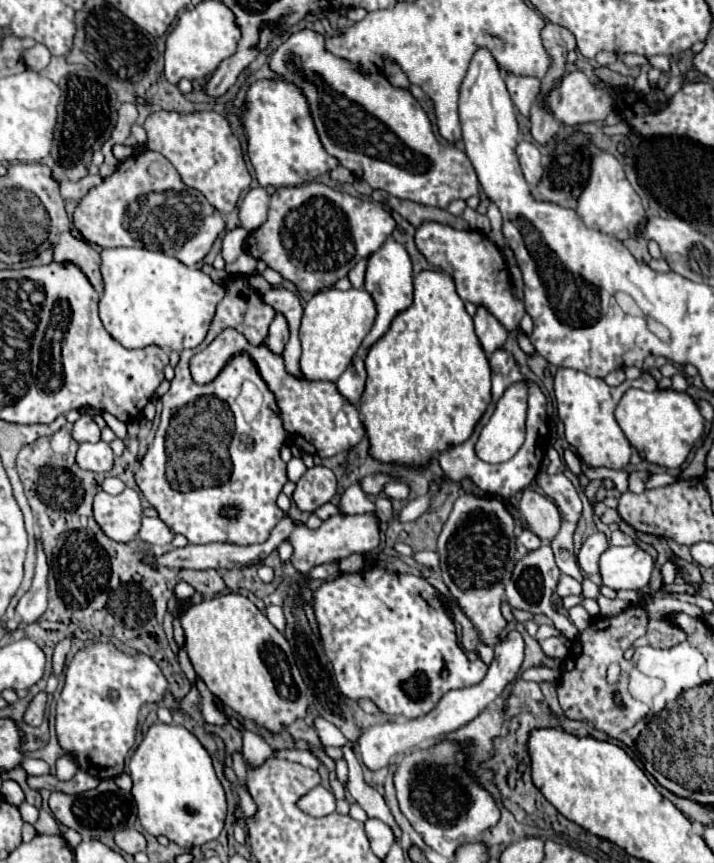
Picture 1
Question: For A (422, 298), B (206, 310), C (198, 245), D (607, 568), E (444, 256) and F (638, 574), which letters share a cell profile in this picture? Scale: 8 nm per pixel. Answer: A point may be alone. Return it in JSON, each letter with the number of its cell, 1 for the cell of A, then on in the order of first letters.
{"A":1,"B":2,"C":3,"D":4,"E":5,"F":4}

